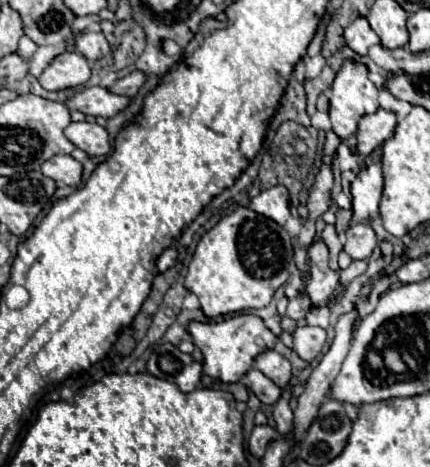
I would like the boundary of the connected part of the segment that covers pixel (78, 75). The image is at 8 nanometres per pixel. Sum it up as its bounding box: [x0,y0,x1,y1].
[38,52,90,92]

